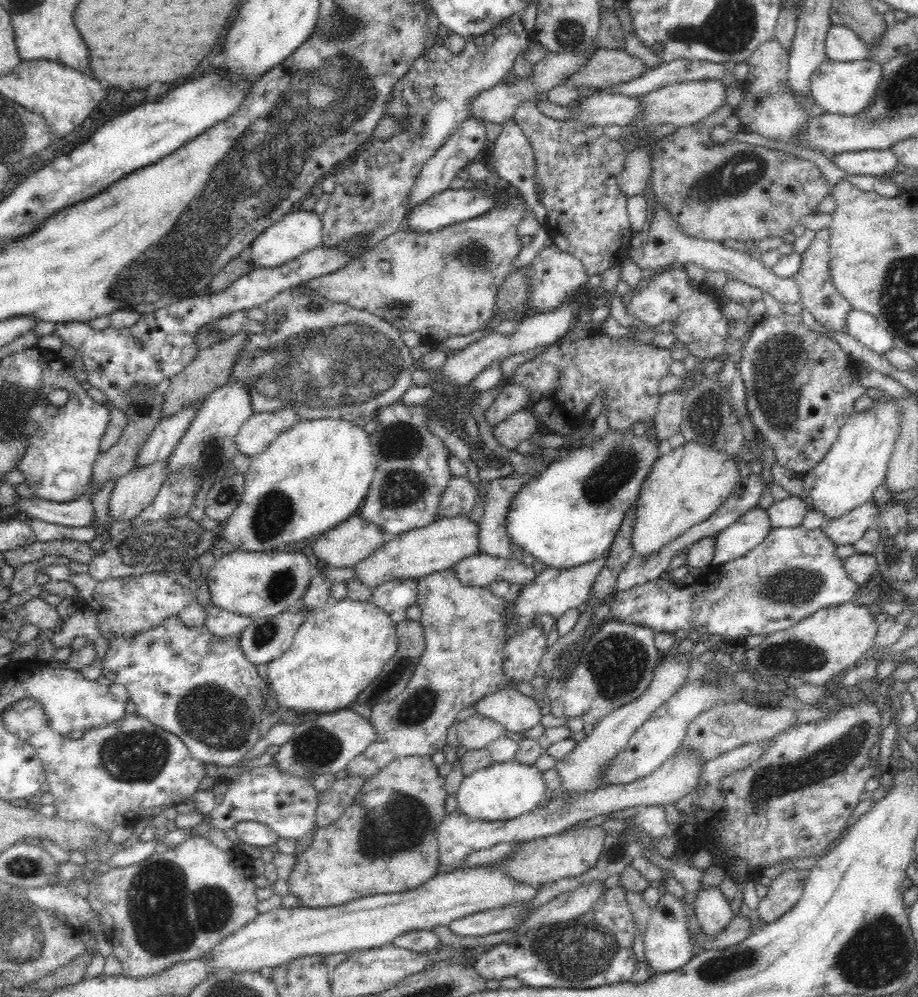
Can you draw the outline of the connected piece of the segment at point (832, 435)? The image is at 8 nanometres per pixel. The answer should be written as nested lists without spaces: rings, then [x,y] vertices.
[[[784,312],[775,317],[765,316],[751,329],[748,342],[740,351],[742,356],[737,368],[745,386],[747,414],[756,433],[772,445],[776,465],[804,476],[828,455],[841,425],[855,411],[854,400],[866,390],[858,381],[859,364],[844,353],[834,339],[809,329],[802,316]]]

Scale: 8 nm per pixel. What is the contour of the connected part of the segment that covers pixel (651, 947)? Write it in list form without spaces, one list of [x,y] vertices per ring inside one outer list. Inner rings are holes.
[[[666,892],[659,896],[656,906],[651,909],[651,918],[643,934],[648,964],[654,971],[665,973],[676,971],[693,958],[691,937],[687,927],[687,913],[682,900]]]

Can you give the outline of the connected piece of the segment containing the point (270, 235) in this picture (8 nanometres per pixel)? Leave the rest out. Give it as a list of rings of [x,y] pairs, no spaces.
[[[296,210],[284,215],[278,222],[272,224],[262,234],[258,235],[251,244],[252,257],[249,259],[255,267],[274,268],[303,255],[305,252],[320,245],[324,234],[324,224],[321,214],[314,210]]]

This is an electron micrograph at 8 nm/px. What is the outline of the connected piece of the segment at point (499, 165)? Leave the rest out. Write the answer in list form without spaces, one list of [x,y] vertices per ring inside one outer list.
[[[508,119],[504,122],[501,133],[494,142],[493,152],[490,157],[494,171],[504,182],[517,188],[521,196],[525,199],[525,203],[540,225],[544,225],[544,216],[546,211],[540,204],[536,192],[534,190],[534,158],[532,154],[532,146],[528,143],[528,137],[524,136],[522,128],[516,124],[514,119]]]

